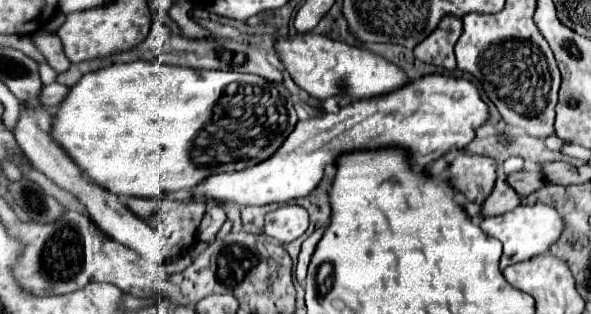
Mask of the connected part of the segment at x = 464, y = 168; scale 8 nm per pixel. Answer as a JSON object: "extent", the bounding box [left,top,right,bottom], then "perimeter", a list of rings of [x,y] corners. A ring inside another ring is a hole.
{"extent":[449,155,495,205],"perimeter":[[[457,155],[449,163],[451,179],[455,191],[465,195],[469,201],[481,205],[495,185],[495,161],[481,155]]]}

